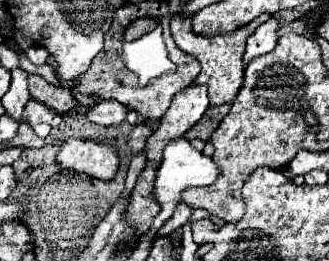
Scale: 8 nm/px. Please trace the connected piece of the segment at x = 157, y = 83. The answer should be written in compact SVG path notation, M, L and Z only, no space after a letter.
M173 44L173 48L171 48L171 60L175 62L177 68L175 68L173 72L165 72L165 74L159 76L159 78L153 78L147 86L139 86L137 74L131 72L131 70L123 64L121 56L115 54L115 52L117 52L117 50L109 50L109 54L107 54L107 52L103 50L103 52L93 60L91 68L87 70L87 74L81 74L79 78L75 78L75 82L77 82L77 84L75 84L75 90L81 92L81 94L89 94L89 96L93 96L93 98L103 98L103 100L113 98L113 100L119 100L119 102L125 104L127 108L137 110L137 112L141 114L141 118L145 118L145 120L159 120L159 118L165 114L165 110L169 108L173 96L175 96L179 90L187 88L187 86L195 80L195 76L199 74L199 70L201 70L199 62L197 62L193 56L185 54L183 50L179 50L179 48Z

